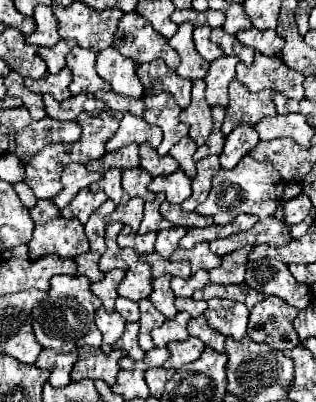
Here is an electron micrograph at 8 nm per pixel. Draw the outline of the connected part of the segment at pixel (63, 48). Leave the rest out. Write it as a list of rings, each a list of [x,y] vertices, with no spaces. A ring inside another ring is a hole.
[[[58,41],[52,49],[46,49],[46,47],[40,47],[38,49],[38,55],[44,59],[44,63],[48,65],[48,71],[50,73],[58,73],[62,67],[66,67],[64,63],[64,57],[68,55],[70,49],[74,49],[76,43],[74,41]]]

